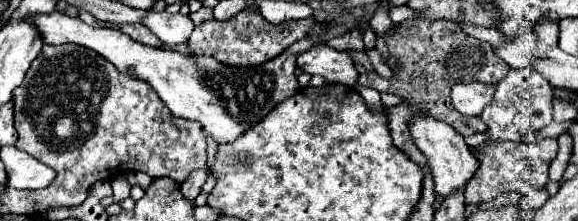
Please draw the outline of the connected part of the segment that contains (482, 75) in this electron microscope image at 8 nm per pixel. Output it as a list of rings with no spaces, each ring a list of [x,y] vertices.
[[[410,18],[400,24],[394,24],[390,32],[376,36],[376,48],[382,56],[400,58],[402,68],[394,70],[394,78],[386,80],[376,72],[364,72],[358,76],[358,84],[374,88],[378,92],[392,92],[404,98],[410,106],[422,108],[424,114],[430,114],[446,124],[450,124],[458,134],[470,136],[474,132],[484,132],[486,126],[478,116],[462,116],[450,102],[450,88],[460,82],[500,82],[508,74],[504,60],[496,58],[490,44],[466,36],[460,26],[452,20],[422,20]]]

